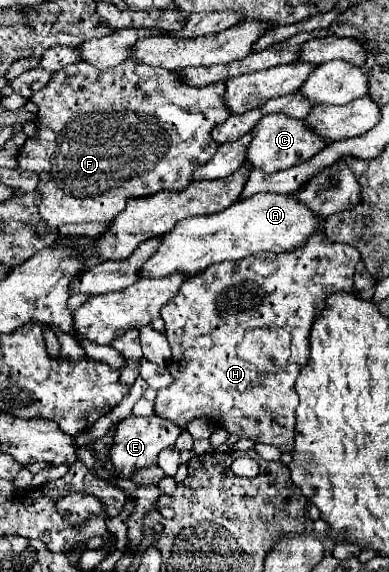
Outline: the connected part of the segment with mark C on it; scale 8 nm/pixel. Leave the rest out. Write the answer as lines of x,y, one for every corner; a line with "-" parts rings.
268,114
260,118
258,124
252,128
250,136
252,136
252,142
246,152
246,164
260,168
264,174
274,174
278,170
298,166
300,162
310,160
328,144
322,138
316,138
316,134
312,134
302,120
284,118
284,114

